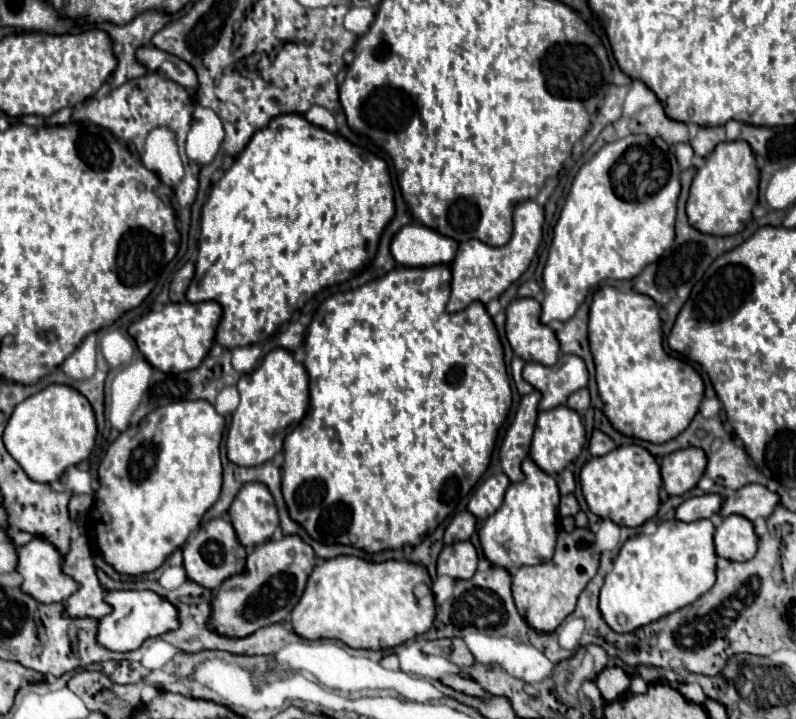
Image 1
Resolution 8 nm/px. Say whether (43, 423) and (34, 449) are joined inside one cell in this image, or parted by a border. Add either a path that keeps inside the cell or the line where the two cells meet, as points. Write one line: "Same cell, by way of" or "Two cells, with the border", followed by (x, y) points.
Same cell, by way of (33, 436)

